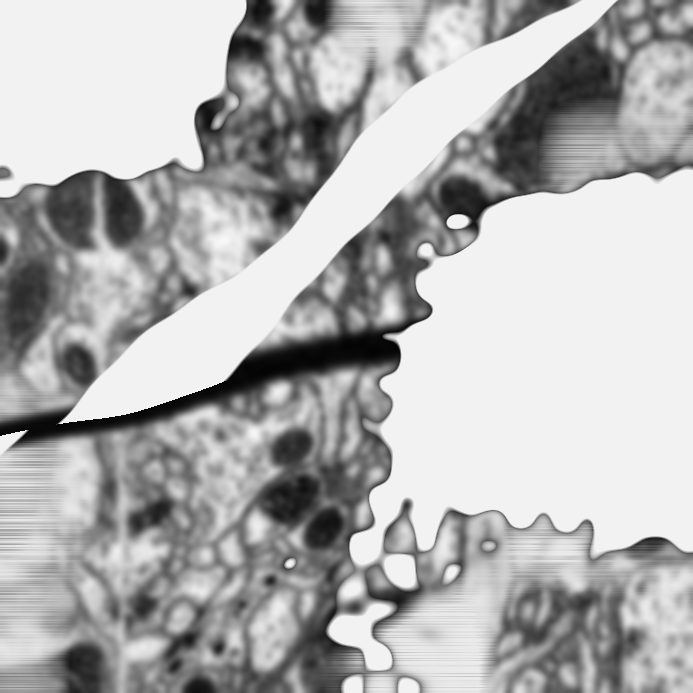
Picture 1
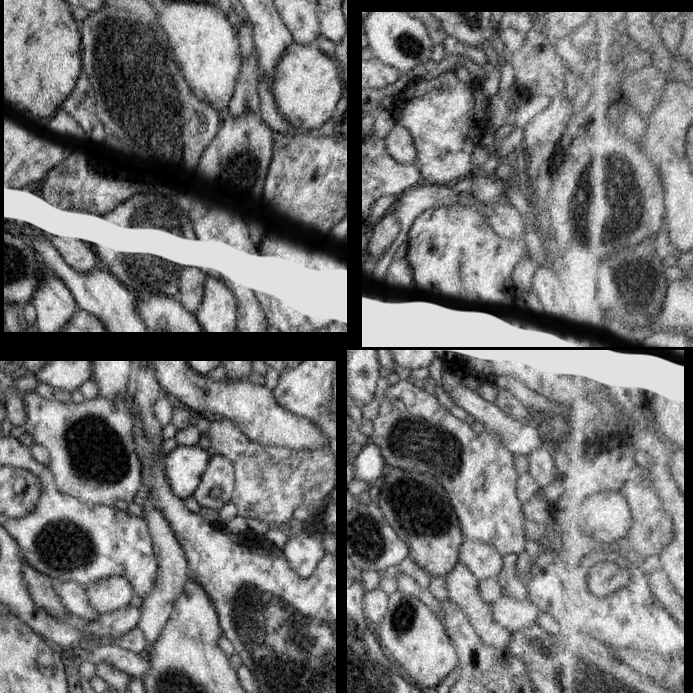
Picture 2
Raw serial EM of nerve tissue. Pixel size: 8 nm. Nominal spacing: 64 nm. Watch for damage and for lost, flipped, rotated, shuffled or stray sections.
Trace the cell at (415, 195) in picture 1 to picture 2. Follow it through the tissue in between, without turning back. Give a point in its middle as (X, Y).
(271, 38)

